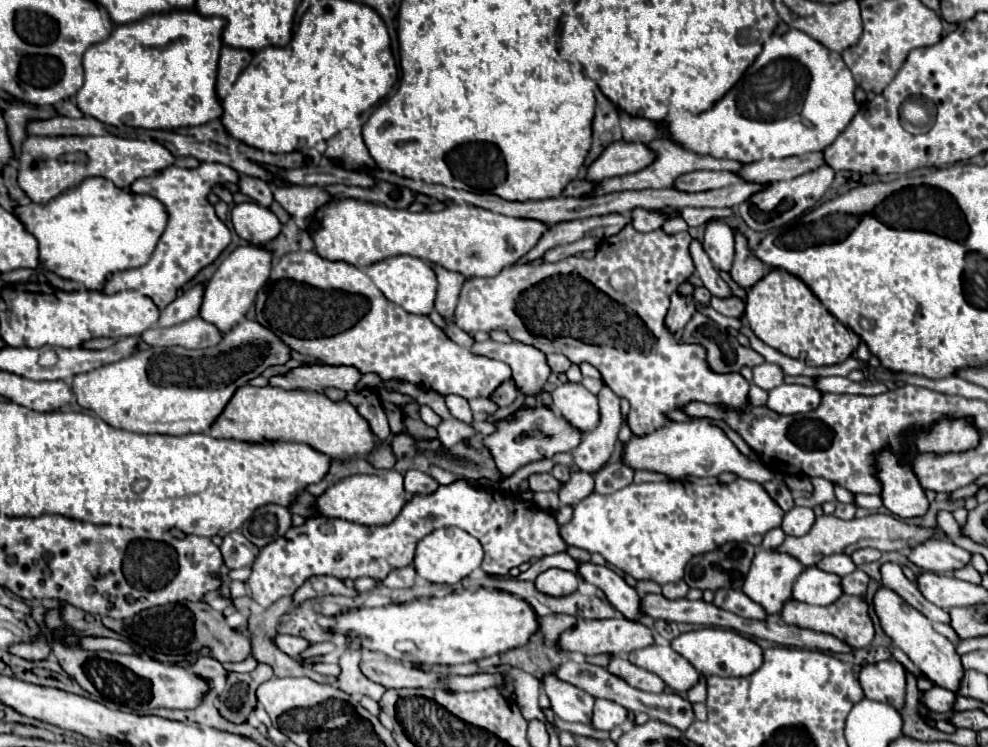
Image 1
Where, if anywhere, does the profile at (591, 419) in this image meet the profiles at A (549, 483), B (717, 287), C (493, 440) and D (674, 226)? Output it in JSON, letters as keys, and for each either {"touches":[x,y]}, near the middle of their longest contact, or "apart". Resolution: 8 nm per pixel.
{"A":"apart","B":"apart","C":{"touches":[566,419]},"D":"apart"}

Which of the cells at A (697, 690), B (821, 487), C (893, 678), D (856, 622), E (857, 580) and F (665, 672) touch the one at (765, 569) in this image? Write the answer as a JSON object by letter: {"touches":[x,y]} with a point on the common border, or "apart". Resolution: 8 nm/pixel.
{"A":"apart","B":"apart","C":"apart","D":{"touches":[784,605]},"E":"apart","F":"apart"}

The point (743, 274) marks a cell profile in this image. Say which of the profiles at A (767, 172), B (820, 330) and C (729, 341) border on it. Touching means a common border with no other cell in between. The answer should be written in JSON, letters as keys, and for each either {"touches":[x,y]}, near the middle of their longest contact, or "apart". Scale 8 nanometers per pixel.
{"A":"apart","B":{"touches":[758,279]},"C":"apart"}

